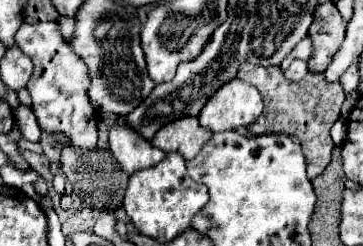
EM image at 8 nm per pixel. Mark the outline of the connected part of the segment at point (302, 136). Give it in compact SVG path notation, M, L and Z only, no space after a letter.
M243 64L239 68L237 78L255 86L261 92L263 102L265 102L263 114L259 116L257 122L249 126L249 132L295 136L307 158L307 174L311 178L319 176L331 162L333 140L329 136L329 130L337 122L341 104L345 100L341 84L339 82L327 84L323 74L313 74L313 72L309 72L299 84L295 84L295 82L289 82L277 66L263 68L263 66L253 66L253 64Z

